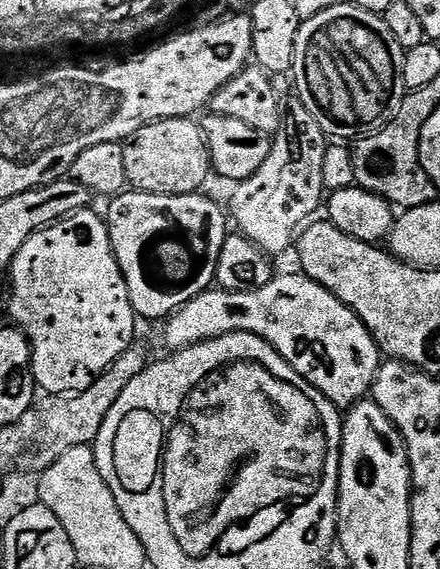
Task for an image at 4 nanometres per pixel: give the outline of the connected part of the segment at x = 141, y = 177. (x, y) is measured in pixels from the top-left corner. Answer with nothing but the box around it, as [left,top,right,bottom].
[123,117,211,194]

